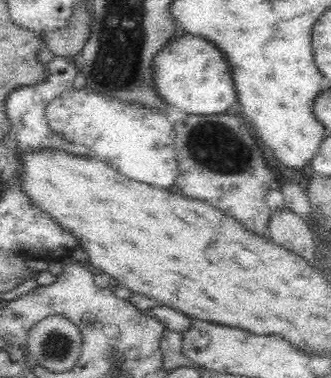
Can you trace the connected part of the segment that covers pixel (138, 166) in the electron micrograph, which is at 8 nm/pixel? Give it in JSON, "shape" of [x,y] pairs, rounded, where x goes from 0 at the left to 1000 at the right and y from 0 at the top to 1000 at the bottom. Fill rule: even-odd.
{"shape":[[[263,225],[248,235],[215,235],[187,243],[145,278],[136,296],[148,339],[202,376],[239,378],[275,397],[287,418],[323,429],[347,450],[360,450],[396,476],[456,492],[520,503],[538,463],[538,429],[526,399],[523,325],[505,315],[502,296],[486,288],[438,288],[423,272],[372,272],[347,259],[317,259],[308,249],[275,238]]]}

